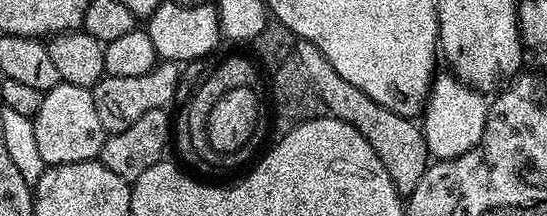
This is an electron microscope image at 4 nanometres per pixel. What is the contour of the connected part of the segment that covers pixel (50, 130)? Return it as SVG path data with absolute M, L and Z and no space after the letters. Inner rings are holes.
M63 82L43 93L32 125L34 138L38 142L38 154L42 154L45 166L96 160L106 139L102 122L98 122L98 110L94 106L91 91Z

